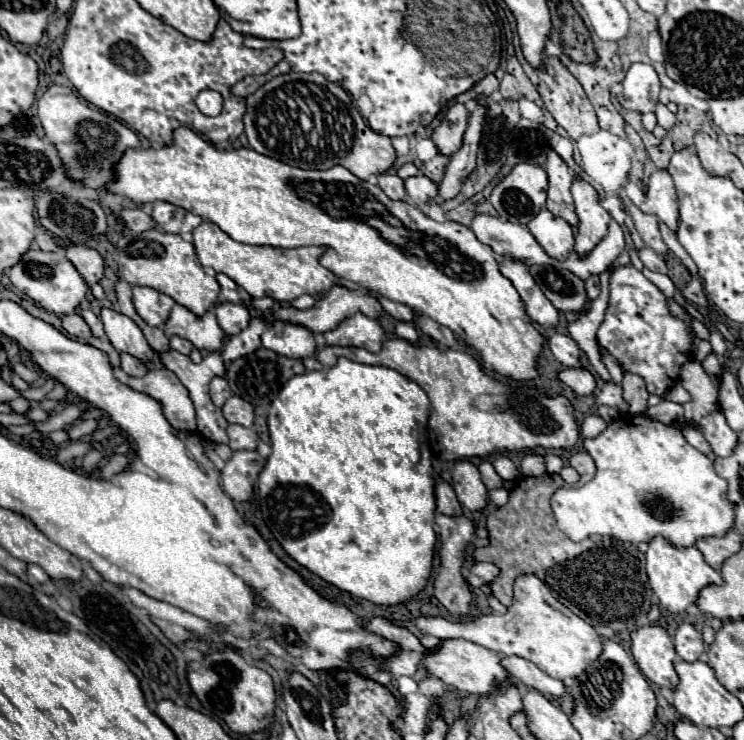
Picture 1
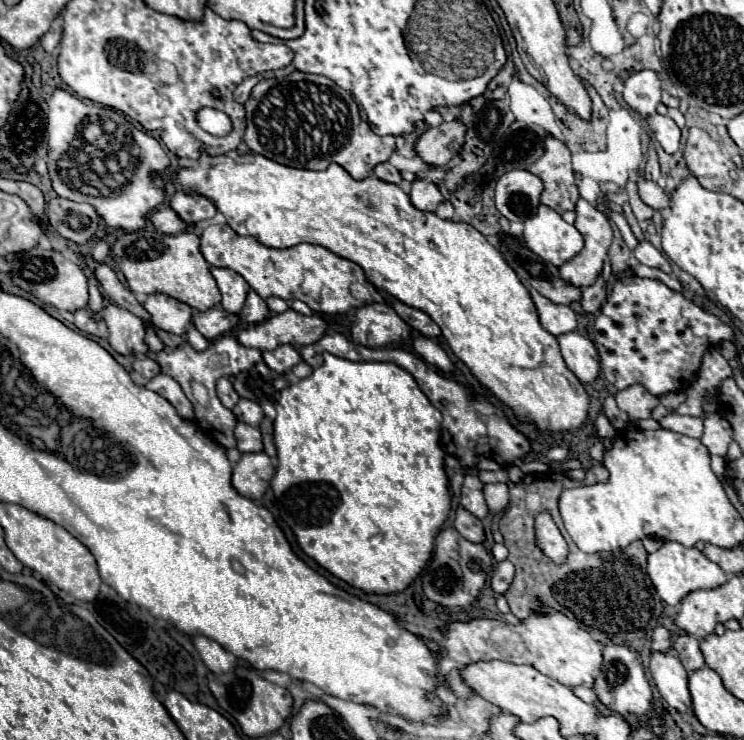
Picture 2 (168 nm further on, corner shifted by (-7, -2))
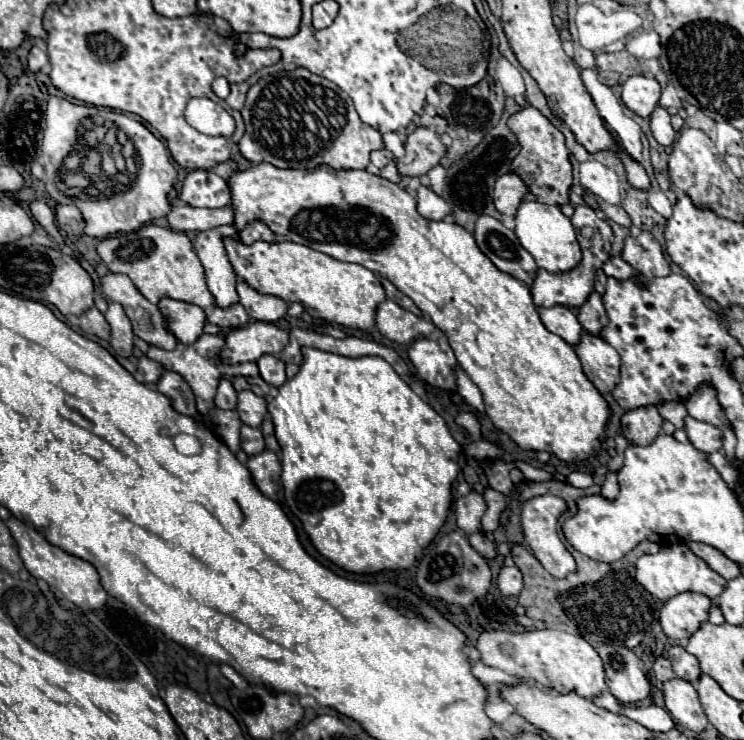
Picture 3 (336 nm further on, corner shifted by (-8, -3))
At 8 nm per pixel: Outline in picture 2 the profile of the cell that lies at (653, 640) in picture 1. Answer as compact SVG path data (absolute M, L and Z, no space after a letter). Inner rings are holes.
M653 653L651 675L661 697L679 713L691 711L691 695L687 689L687 671L675 655Z

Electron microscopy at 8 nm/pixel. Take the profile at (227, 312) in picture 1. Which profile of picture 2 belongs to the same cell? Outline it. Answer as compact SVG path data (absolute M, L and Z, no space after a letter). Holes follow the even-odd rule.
M249 291L245 307L239 311L239 317L243 319L243 323L259 323L259 321L265 321L269 315L271 313L267 309L265 299L261 299L255 291Z

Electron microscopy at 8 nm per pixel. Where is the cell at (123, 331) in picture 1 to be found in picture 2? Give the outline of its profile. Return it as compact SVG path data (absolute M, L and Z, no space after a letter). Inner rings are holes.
M111 303L101 311L107 327L109 327L109 345L113 351L121 355L145 355L147 345L143 343L145 327L139 317L129 313L127 309Z

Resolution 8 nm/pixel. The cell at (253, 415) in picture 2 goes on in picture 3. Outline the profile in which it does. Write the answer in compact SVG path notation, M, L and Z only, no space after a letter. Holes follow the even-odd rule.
M240 392L238 394L238 408L240 420L252 428L258 428L266 416L266 400L256 396L254 392Z

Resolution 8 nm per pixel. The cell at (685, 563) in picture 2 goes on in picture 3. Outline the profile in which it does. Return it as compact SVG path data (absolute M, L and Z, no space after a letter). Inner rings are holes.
M684 542L662 546L660 552L652 554L652 556L640 556L638 564L636 564L636 580L654 598L658 598L662 602L666 602L682 592L698 592L708 598L718 598L726 586L726 580L718 572L714 572L702 558L692 554L692 550Z

